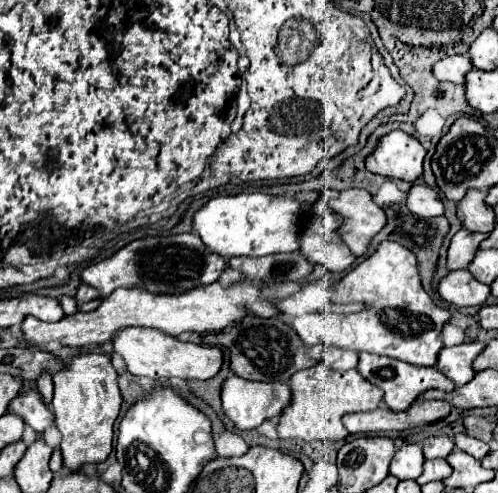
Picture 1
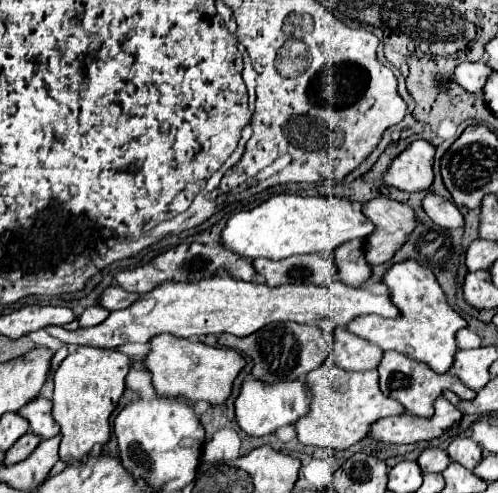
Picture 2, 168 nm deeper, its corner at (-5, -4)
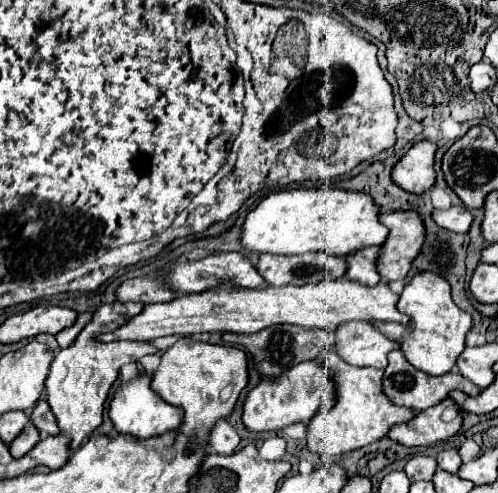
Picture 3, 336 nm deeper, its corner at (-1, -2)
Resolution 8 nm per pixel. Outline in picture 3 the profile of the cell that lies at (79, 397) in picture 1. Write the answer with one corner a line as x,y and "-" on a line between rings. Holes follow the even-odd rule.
115,301
109,305
101,305
95,311
93,321
89,325
85,325
85,329
77,335
75,343
67,349
61,349
55,355
49,375
47,375
47,385
45,385
47,395
49,395
47,401
59,423
59,429
71,437
69,451
75,451
83,443
83,439
101,425
105,401
107,401
113,381
119,375
119,369
125,363
133,363
137,359
141,359
143,355
155,353
155,347
151,347
151,343
145,343
145,341
115,341
115,343
97,343
95,341
97,331
105,331
111,327
123,325
129,317
137,315
141,309
143,309
141,303

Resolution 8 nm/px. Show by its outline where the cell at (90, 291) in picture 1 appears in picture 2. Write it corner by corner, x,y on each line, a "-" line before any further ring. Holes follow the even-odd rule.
113,285
113,287
107,287
105,293
101,295
101,307
109,309
109,311
117,311
117,309
129,307
129,305
135,303
137,299
139,299
137,293
129,293
129,291
125,291
123,287

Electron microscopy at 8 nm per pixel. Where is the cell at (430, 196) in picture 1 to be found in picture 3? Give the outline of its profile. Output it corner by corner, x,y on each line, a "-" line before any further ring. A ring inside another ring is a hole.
449,207
449,209
435,209
433,221
449,231
465,233
473,221
473,215
465,207

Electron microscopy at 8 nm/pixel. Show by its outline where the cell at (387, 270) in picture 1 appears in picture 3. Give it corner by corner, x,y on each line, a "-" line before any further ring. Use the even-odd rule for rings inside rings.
417,273
403,289
399,299
399,309
405,309
409,315
409,323
383,323
383,321
369,321
379,333
389,337
391,341
399,343
399,349
405,353
407,361
413,367
429,373
429,375
443,375
449,373
465,349
465,335
471,329
471,315
461,311
451,299
451,287
443,277
435,273

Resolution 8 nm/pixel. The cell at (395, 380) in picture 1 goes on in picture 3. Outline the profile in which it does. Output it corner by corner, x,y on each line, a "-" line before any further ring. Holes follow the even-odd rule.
399,349
389,353
389,365
387,365
385,375
383,375
383,393
395,405
405,405
405,407
411,407
415,411
423,411
423,409
437,405
439,401
443,401
449,395
449,391
453,391
453,389
459,389
465,395
479,395
479,387
459,373
447,373
447,375
433,377
433,375
427,375
427,373
419,371
417,367
413,367

